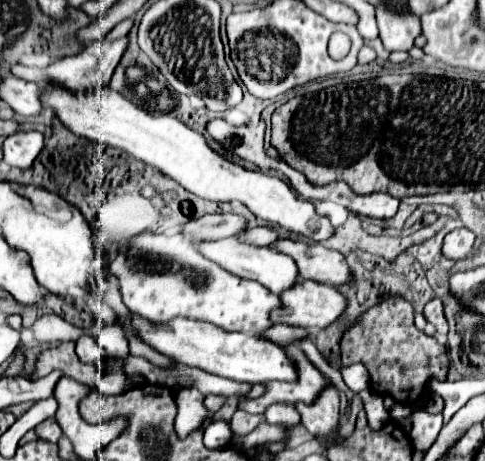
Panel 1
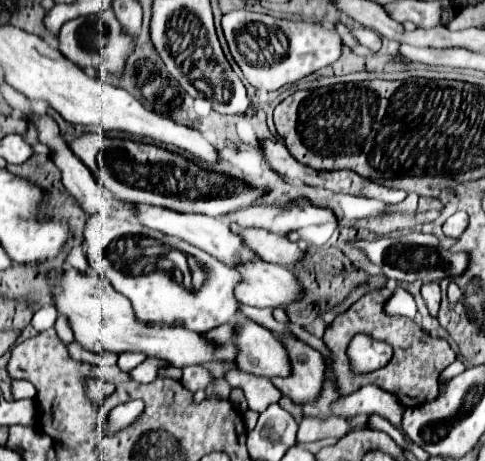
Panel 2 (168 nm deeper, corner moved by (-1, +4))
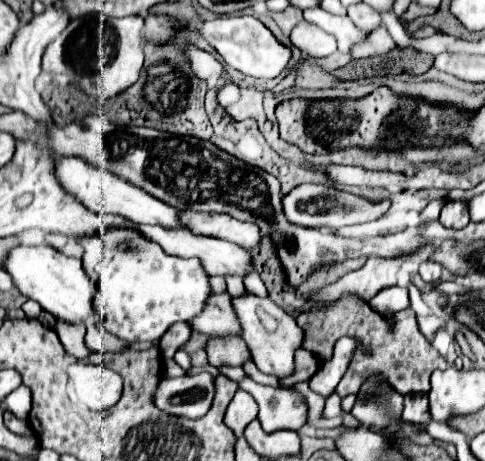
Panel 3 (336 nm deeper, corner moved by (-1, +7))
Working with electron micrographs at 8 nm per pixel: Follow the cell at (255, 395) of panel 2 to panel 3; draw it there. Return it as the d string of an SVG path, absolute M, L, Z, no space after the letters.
M209 336L207 354L209 354L209 364L213 364L213 366L219 366L219 364L243 366L243 362L251 358L245 342L237 336L227 336L227 340Z

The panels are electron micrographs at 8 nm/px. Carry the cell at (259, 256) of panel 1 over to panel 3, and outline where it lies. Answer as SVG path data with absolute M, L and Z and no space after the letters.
M55 156L55 166L57 166L55 178L59 180L59 184L63 184L65 192L71 192L71 196L75 196L91 212L117 214L137 224L161 224L167 228L183 228L175 208L163 204L161 200L155 200L151 194L143 192L141 188L127 184L127 180L119 180L119 176L113 176L113 172L107 172L103 168L91 168L91 164L79 160L79 156L67 156L67 158Z

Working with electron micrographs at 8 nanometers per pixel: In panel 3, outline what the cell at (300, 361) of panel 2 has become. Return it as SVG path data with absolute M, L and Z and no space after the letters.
M245 290L243 296L231 298L235 314L239 314L239 324L243 328L243 340L251 352L251 358L255 366L271 376L285 378L293 372L293 354L301 346L303 330L297 326L295 318L287 314L283 308L279 308L273 300L255 296Z

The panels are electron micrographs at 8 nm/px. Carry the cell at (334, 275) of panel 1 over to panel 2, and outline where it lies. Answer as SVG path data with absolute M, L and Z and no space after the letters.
M231 225L233 231L237 231L249 249L253 249L263 261L279 263L283 267L295 267L305 257L305 251L291 243L285 235L269 233L265 229L239 229L237 225Z

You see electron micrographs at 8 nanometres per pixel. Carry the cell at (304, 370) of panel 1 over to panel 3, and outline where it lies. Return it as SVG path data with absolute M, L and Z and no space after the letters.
M213 292L207 302L209 304L203 306L203 310L189 322L189 326L193 330L205 332L205 334L217 334L217 336L237 334L237 336L241 336L241 326L233 312L229 292Z

